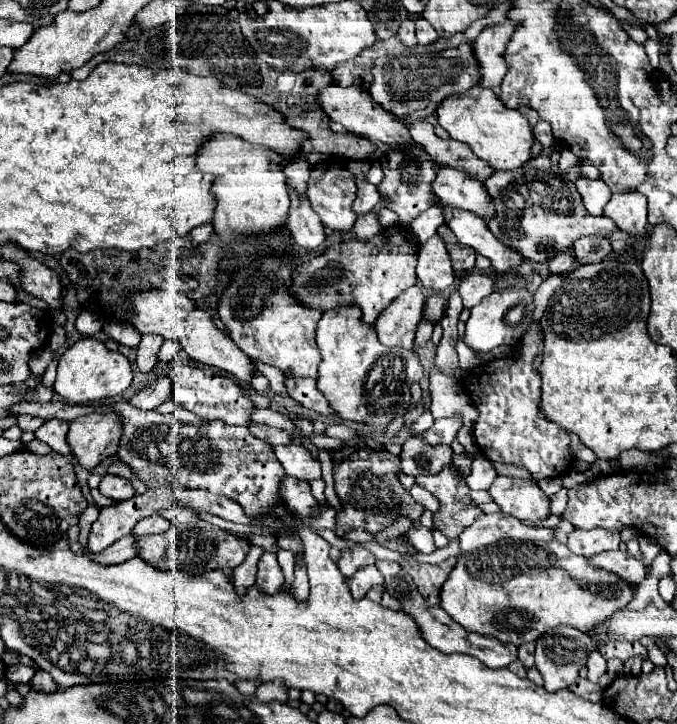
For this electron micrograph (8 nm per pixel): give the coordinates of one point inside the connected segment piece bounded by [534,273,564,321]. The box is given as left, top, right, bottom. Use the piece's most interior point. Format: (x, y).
(548, 287)

